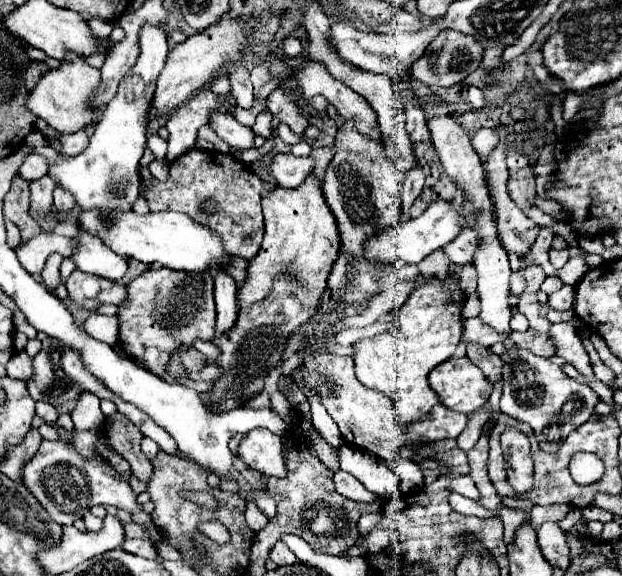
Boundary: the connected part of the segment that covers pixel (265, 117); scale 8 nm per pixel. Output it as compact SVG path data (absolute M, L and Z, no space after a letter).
M267 109L263 110L258 114L255 120L255 124L252 127L252 130L255 135L260 135L267 139L271 135L272 131L272 115Z

